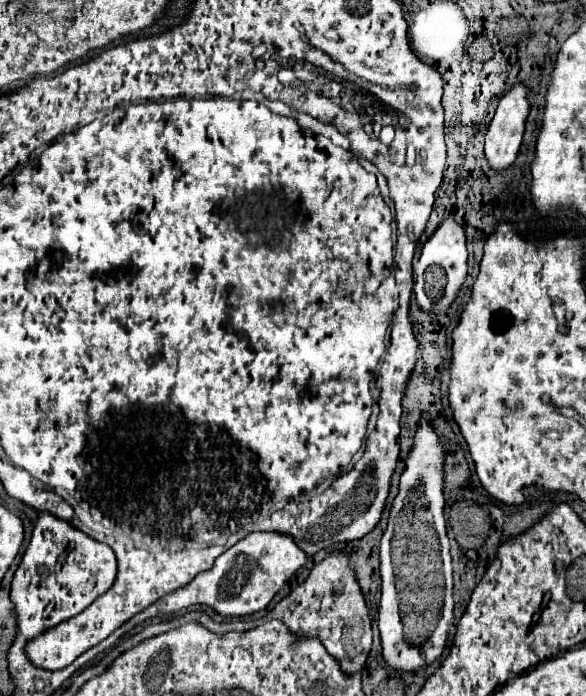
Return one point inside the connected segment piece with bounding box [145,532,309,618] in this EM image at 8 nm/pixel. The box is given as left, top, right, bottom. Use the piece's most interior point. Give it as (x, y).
(246, 577)

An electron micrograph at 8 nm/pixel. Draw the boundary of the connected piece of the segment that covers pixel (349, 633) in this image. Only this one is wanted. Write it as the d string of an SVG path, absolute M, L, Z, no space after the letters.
M333 552L323 562L315 564L309 578L265 616L265 620L271 618L281 618L289 630L299 636L317 636L327 652L341 662L343 672L355 674L363 670L371 650L371 616L347 554Z

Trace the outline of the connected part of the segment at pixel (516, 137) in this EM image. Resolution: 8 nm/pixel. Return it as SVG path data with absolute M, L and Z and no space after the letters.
M517 84L499 100L497 112L485 134L485 156L491 170L503 172L515 162L527 114L527 88L523 84Z

